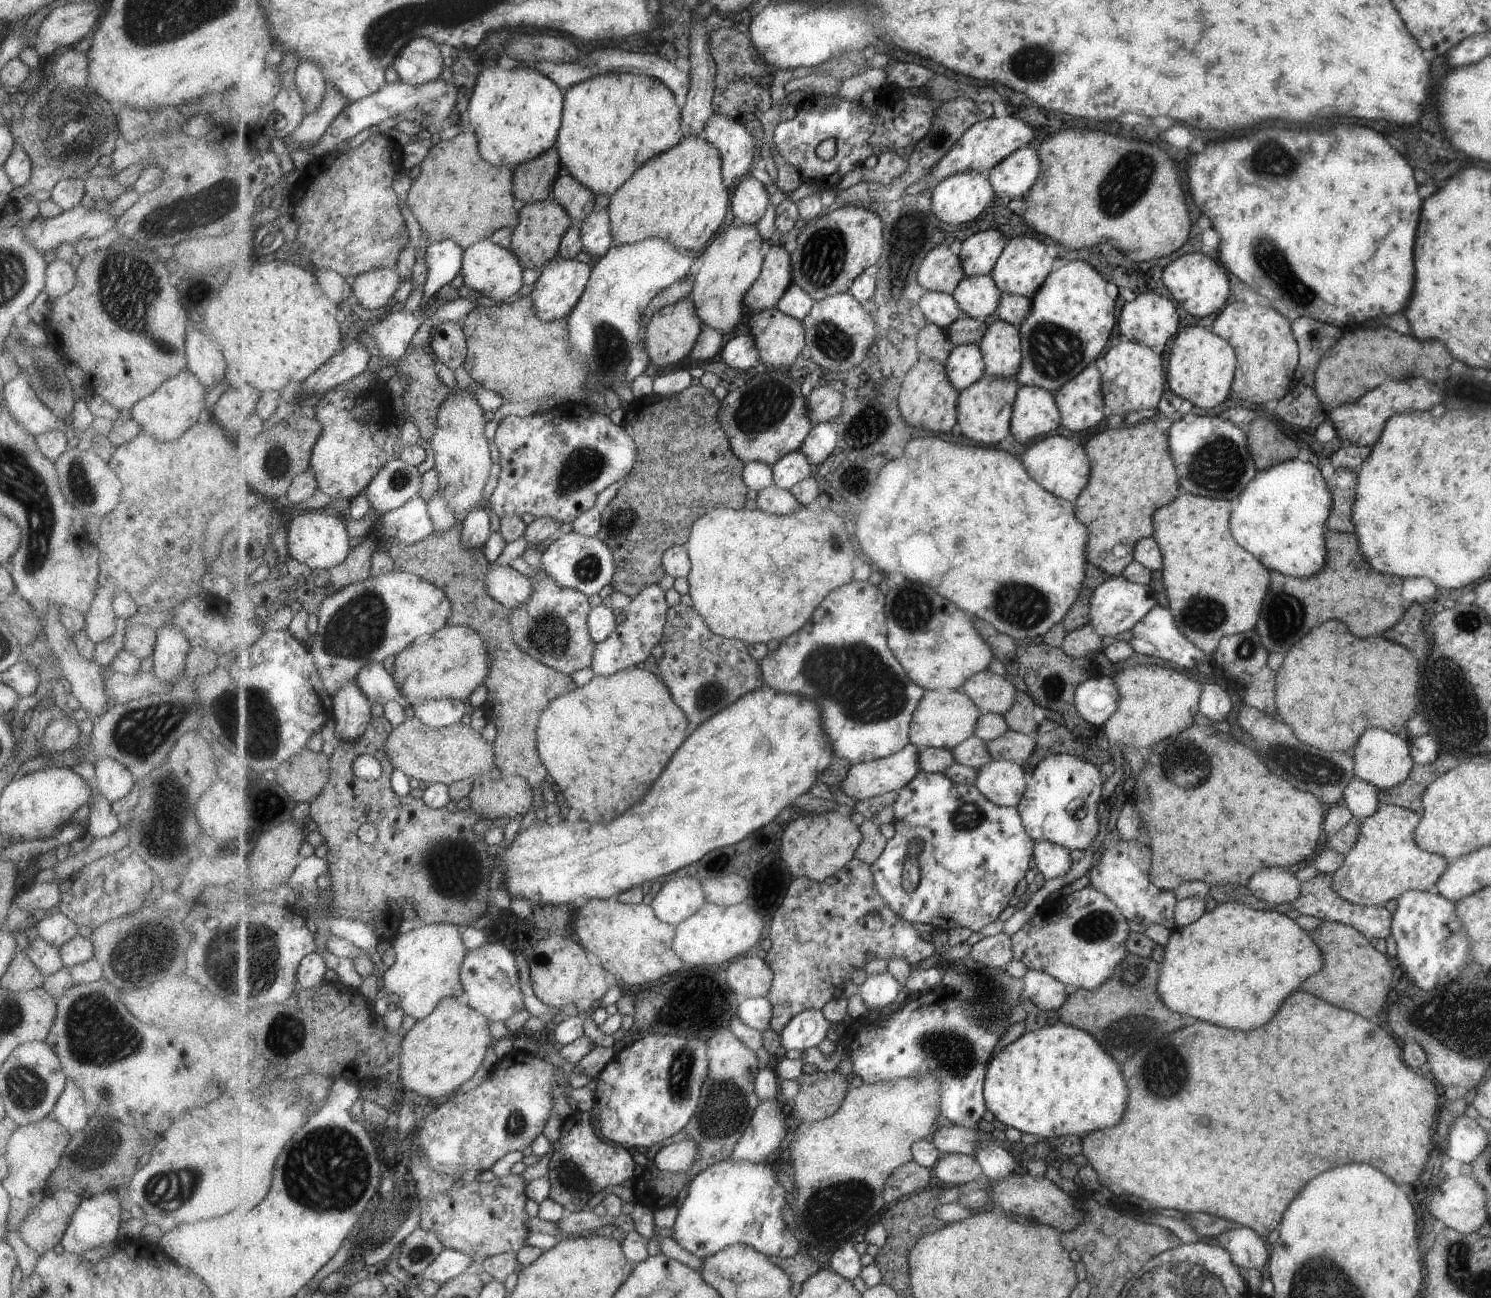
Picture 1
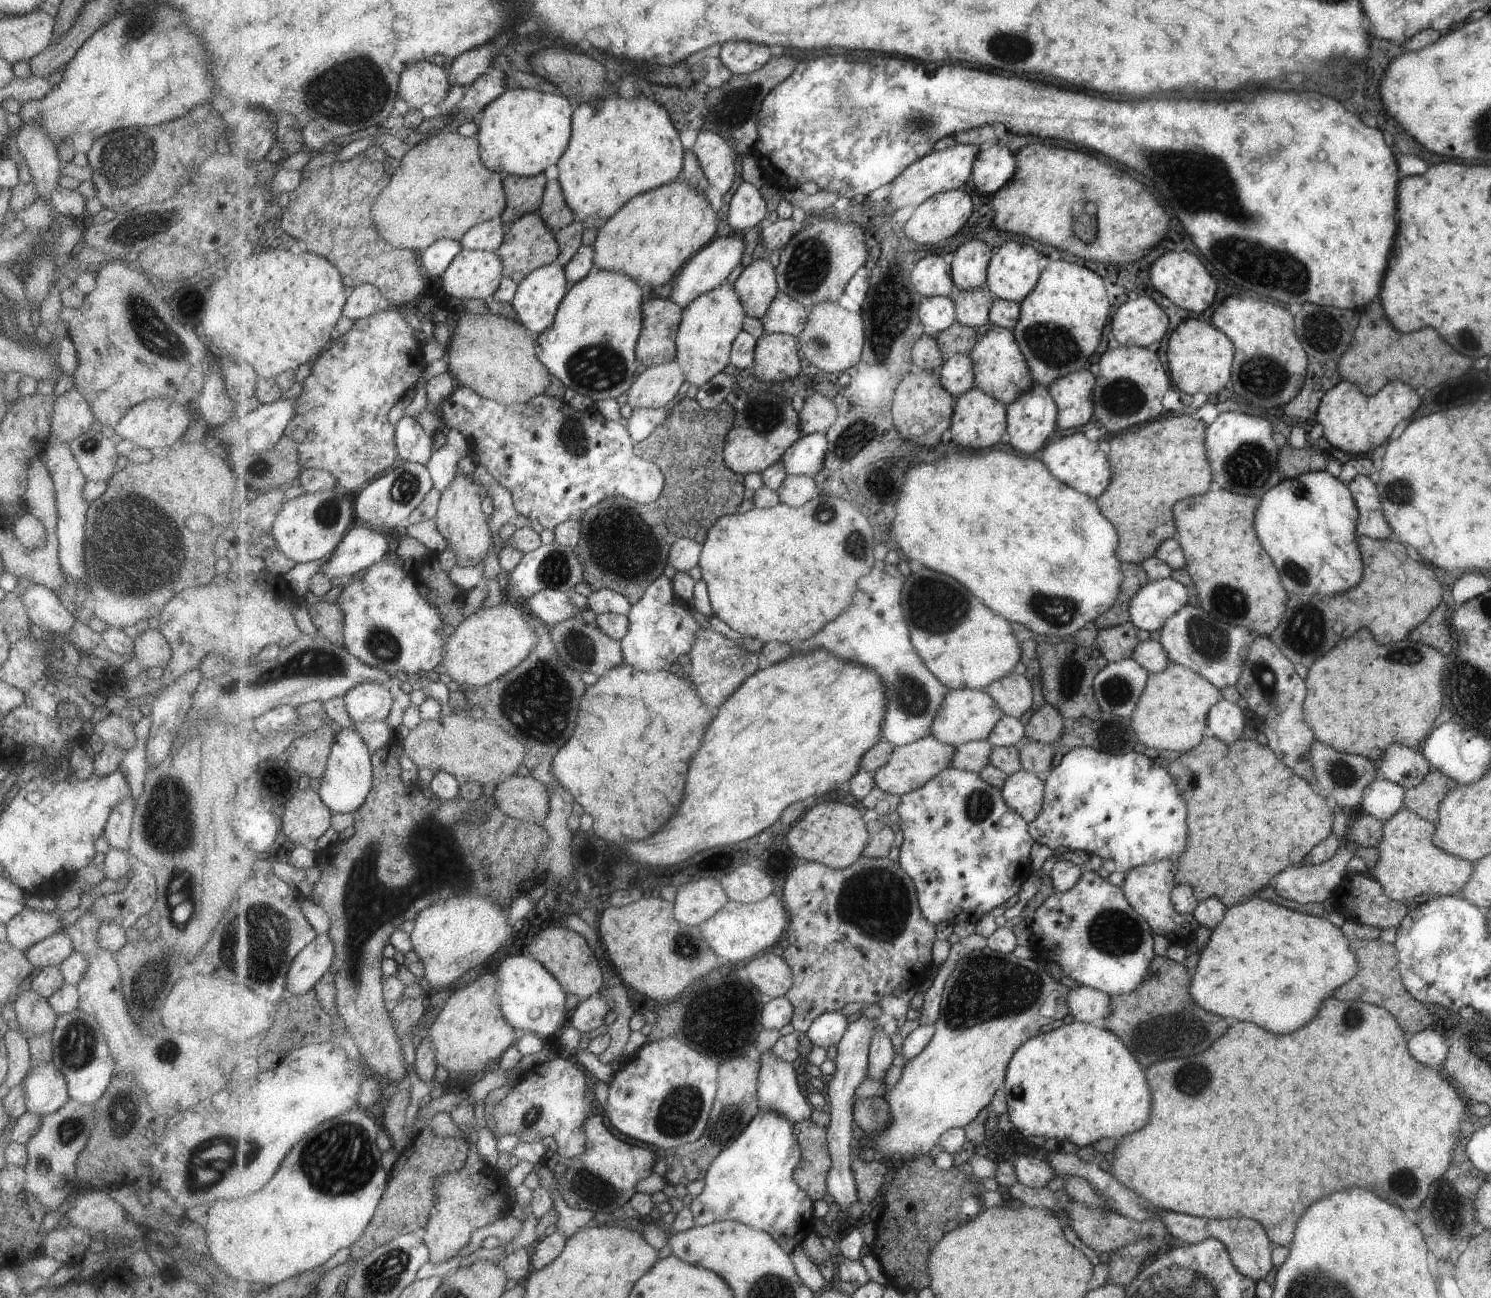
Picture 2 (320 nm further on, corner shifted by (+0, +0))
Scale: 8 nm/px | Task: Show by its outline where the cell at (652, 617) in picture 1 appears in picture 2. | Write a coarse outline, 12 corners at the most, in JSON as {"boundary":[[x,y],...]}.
{"boundary":[[661,575],[633,605],[624,662],[665,671],[702,624]]}

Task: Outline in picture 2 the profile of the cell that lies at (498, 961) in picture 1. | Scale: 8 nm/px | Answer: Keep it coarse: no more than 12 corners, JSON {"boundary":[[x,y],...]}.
{"boundary":[[539,960],[495,967],[505,1018],[555,1036],[569,1024],[564,987]]}

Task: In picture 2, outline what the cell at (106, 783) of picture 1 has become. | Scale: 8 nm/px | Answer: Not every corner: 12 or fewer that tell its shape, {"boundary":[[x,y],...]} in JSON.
{"boundary":[[134,805],[111,809],[102,834],[111,849],[128,852]]}

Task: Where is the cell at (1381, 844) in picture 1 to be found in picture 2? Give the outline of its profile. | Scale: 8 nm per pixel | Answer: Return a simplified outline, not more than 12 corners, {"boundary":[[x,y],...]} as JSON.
{"boundary":[[1405,808],[1383,823],[1365,874],[1387,898],[1461,896],[1474,863],[1432,842]]}

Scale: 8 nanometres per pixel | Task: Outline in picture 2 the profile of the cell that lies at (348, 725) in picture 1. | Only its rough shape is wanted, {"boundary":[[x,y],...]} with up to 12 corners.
{"boundary":[[355,728],[336,735],[320,795],[353,814],[372,792],[372,752]]}

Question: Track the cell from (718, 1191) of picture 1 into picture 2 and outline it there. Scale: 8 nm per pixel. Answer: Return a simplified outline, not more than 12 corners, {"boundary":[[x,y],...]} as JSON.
{"boundary":[[760,1109],[710,1166],[697,1227],[733,1219],[789,1254],[816,1230],[794,1122]]}

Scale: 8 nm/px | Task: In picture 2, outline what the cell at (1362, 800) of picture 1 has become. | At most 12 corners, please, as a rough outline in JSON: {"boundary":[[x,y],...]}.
{"boundary":[[1373,779],[1361,810],[1384,822],[1403,808],[1404,788]]}

